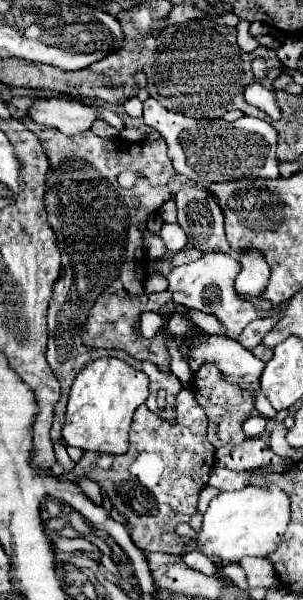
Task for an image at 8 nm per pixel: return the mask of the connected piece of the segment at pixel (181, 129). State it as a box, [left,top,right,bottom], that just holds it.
[143,97,279,185]

